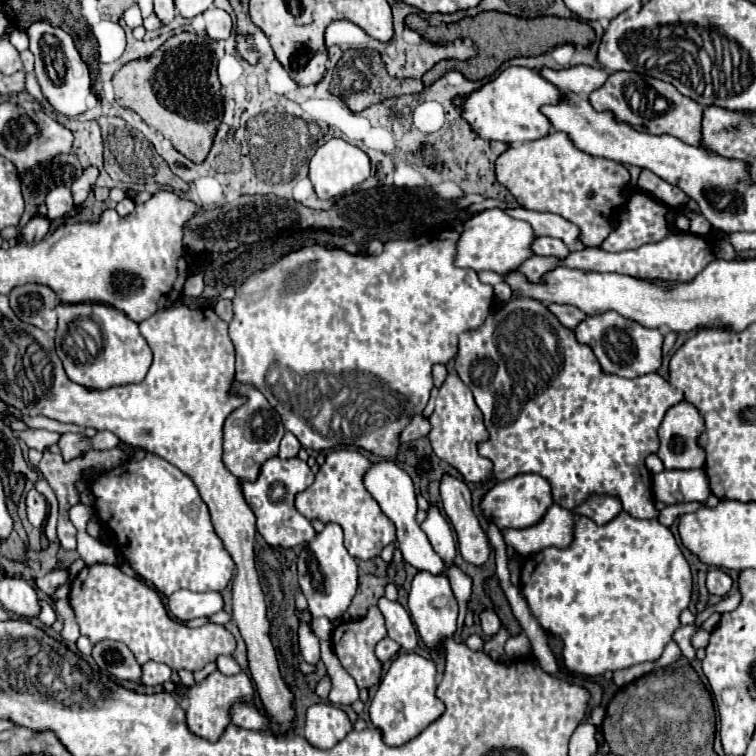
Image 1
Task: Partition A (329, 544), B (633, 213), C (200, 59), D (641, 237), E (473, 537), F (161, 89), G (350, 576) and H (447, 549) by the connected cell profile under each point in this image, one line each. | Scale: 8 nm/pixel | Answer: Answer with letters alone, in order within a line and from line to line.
A G
B D
C F
E
H

